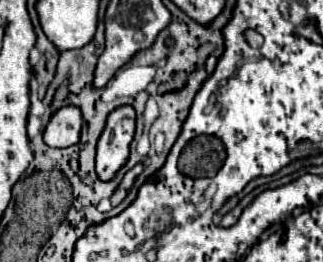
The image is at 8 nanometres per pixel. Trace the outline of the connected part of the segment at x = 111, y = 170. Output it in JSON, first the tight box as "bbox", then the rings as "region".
{"bbox":[97,106,135,182],"region":[[[121,106],[107,118],[107,126],[97,144],[97,176],[103,182],[115,178],[129,158],[129,146],[135,136],[135,110]]]}

